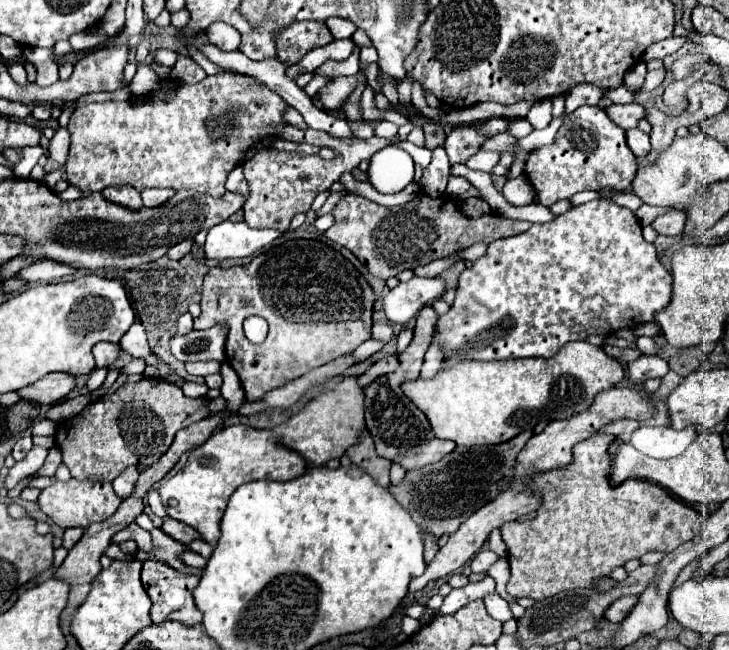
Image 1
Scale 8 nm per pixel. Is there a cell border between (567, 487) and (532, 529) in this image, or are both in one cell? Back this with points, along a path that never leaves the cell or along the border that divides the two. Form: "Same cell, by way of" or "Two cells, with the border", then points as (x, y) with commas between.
Same cell, by way of (570, 513), (542, 527)

